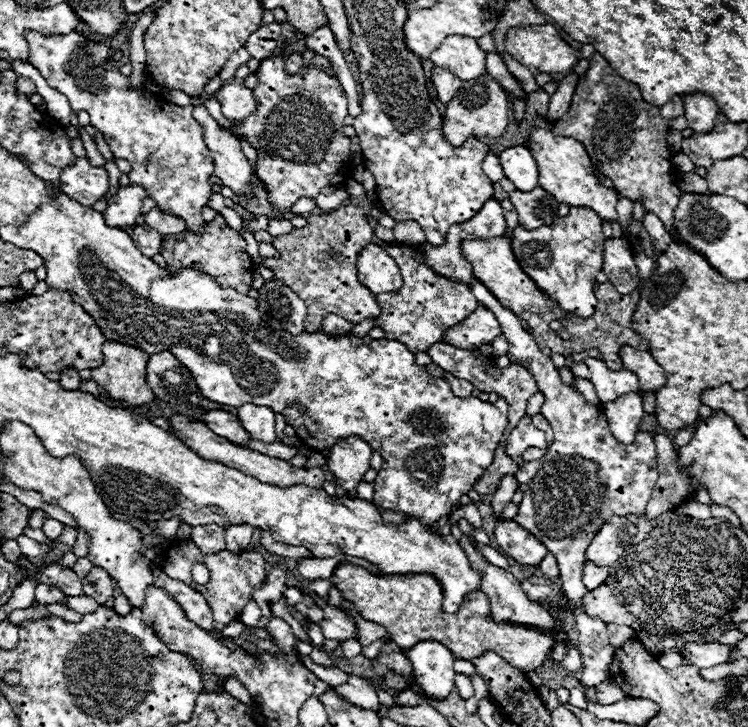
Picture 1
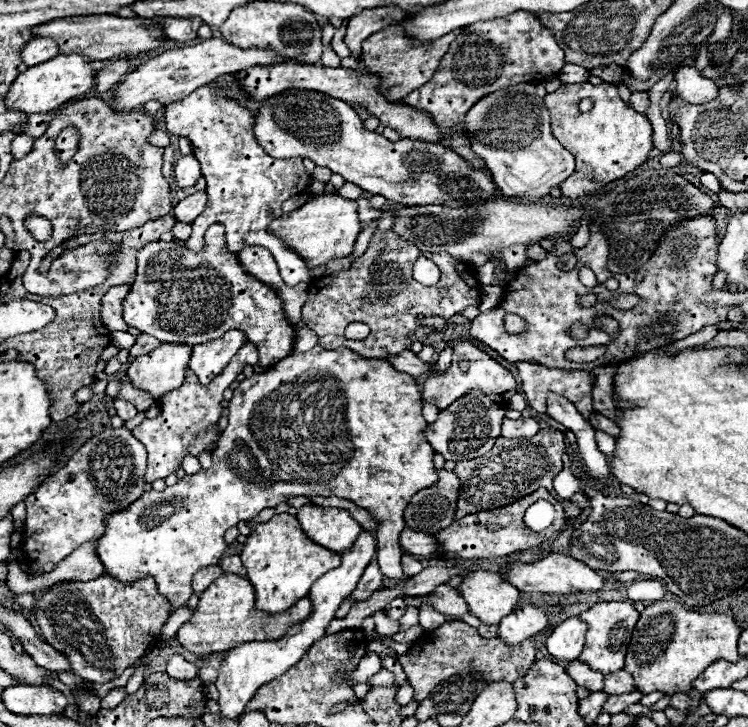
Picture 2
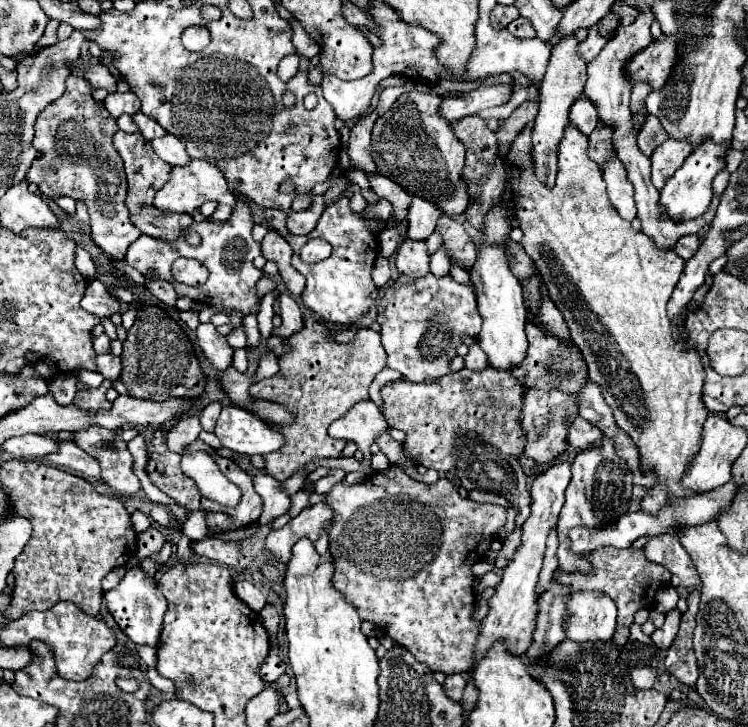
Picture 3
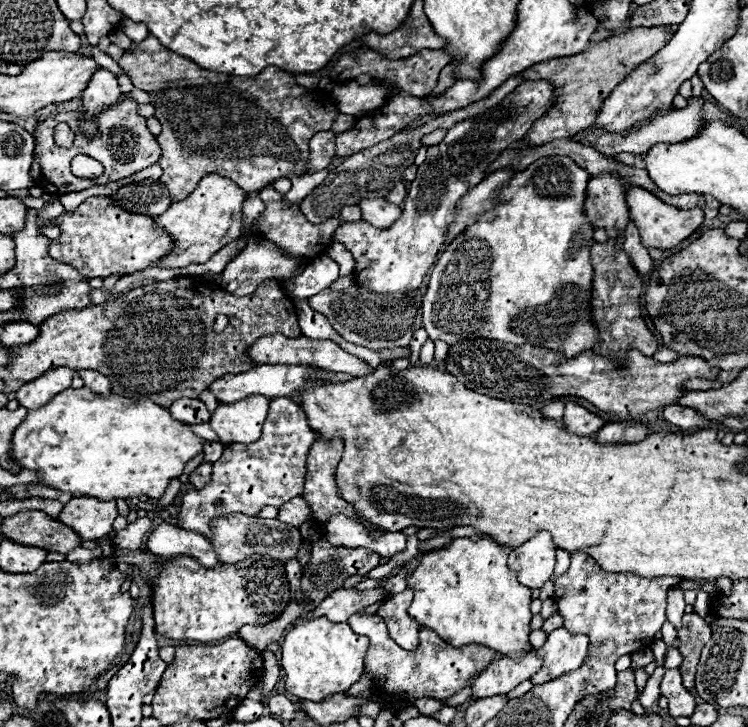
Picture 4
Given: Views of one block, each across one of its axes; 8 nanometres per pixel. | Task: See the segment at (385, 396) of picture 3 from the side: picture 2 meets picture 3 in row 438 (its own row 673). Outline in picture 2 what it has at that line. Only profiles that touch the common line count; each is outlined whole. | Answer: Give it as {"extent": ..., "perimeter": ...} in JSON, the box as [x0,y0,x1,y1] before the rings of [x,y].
{"extent":[398,622,534,702],"perimeter":[[[450,622],[442,624],[432,634],[422,634],[406,654],[398,656],[398,660],[402,662],[408,682],[414,688],[414,698],[422,702],[428,698],[434,686],[438,686],[438,682],[454,676],[464,668],[478,668],[488,682],[514,682],[522,678],[522,674],[526,674],[526,670],[530,670],[534,664],[534,640],[526,638],[518,646],[506,646],[506,642],[498,638],[484,640],[476,628],[464,622]]]}

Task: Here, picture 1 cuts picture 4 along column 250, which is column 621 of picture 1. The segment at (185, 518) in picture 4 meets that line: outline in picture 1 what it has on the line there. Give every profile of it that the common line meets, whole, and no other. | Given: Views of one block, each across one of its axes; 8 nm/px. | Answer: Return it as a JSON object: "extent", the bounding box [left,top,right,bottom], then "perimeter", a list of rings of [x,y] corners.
{"extent":[472,278,658,688],"perimeter":[[[476,278],[472,294],[478,298],[478,304],[490,306],[490,310],[498,314],[498,322],[502,322],[502,334],[510,344],[506,356],[512,364],[520,364],[530,370],[538,390],[546,398],[540,414],[554,428],[554,442],[542,458],[520,464],[516,480],[524,492],[524,500],[520,502],[518,516],[514,520],[520,526],[526,526],[526,530],[530,530],[530,534],[534,534],[558,560],[560,586],[574,614],[578,650],[584,660],[580,684],[584,688],[592,688],[608,678],[608,666],[616,650],[610,644],[606,622],[588,616],[582,608],[580,600],[588,592],[586,586],[582,586],[582,568],[586,564],[584,554],[594,534],[608,518],[624,516],[630,512],[636,516],[644,514],[644,508],[658,480],[654,438],[648,432],[638,430],[632,444],[620,444],[612,436],[602,408],[588,404],[584,396],[574,388],[574,384],[564,384],[560,380],[550,356],[540,352],[532,336],[522,328],[520,320],[510,310],[502,308],[494,294]]]}

